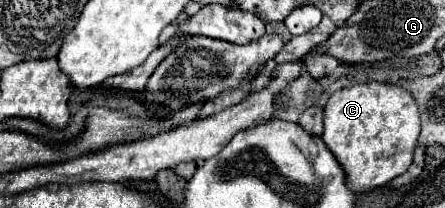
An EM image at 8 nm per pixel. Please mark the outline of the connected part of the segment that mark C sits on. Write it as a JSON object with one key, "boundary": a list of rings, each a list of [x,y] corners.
{"boundary":[[[367,81],[335,91],[325,105],[323,141],[347,171],[353,191],[369,191],[405,173],[421,131],[419,107],[401,85]]]}

